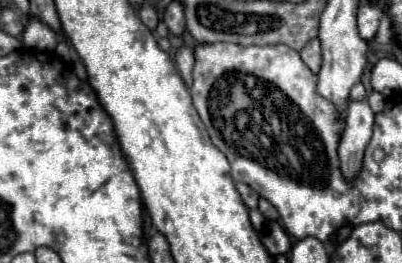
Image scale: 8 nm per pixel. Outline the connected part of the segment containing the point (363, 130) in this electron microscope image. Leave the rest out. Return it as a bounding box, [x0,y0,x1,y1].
[339,99,375,179]

